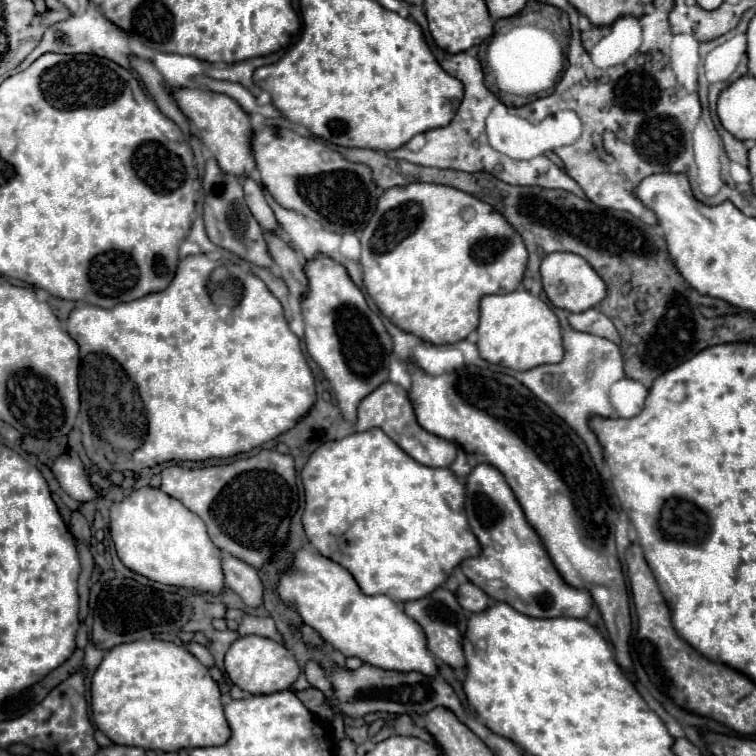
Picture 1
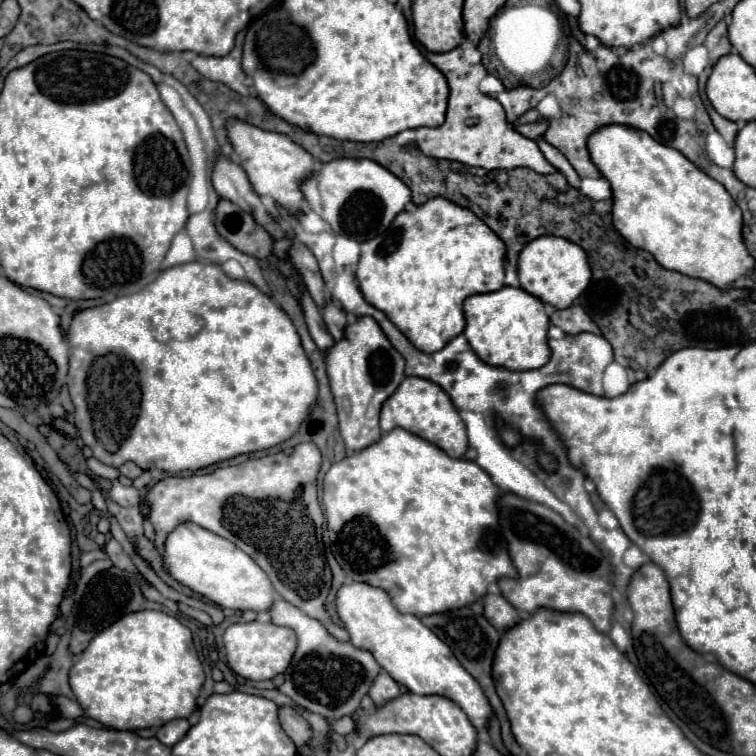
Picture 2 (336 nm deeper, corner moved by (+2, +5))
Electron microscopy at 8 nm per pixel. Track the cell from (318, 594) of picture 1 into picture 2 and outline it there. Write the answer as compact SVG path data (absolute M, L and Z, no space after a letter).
M344 583L336 591L336 611L350 633L350 643L358 649L370 651L394 681L416 695L442 695L452 699L456 705L460 705L476 729L486 727L492 707L476 679L468 675L458 661L454 661L452 649L428 627L424 627L418 617L400 613L384 589L368 583Z

